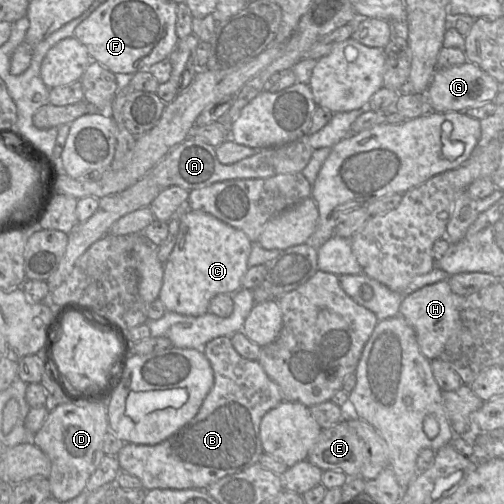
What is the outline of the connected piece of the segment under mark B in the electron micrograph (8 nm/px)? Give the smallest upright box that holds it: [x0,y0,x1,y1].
[117,337,283,490]

